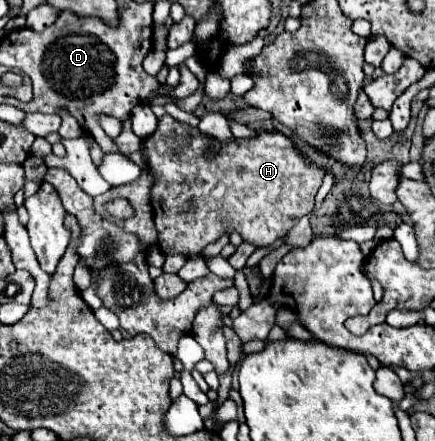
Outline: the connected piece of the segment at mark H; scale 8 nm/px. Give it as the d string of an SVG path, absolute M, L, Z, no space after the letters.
M164 116L160 122L158 122L158 128L152 136L148 136L144 142L142 142L142 154L144 154L144 160L148 164L148 168L152 172L156 172L158 176L158 182L154 184L152 188L152 198L150 198L150 204L152 204L152 210L154 210L154 224L156 224L156 230L158 230L158 248L164 252L164 254L182 254L186 258L192 258L192 256L198 256L208 244L212 244L214 240L218 240L226 230L230 232L240 232L242 238L246 242L254 242L258 248L264 248L264 246L270 246L274 244L278 238L282 238L290 228L296 226L296 222L308 214L312 208L314 208L314 196L318 192L318 188L322 186L322 180L324 180L324 170L310 162L308 158L304 158L296 148L294 148L294 142L280 134L280 132L270 132L270 134L258 134L258 138L254 138L254 142L246 142L246 140L232 140L230 144L222 144L222 150L220 154L214 158L214 160L206 160L204 158L204 152L208 148L208 138L210 136L204 136L198 132L198 128L192 128L192 126L186 126L186 124L180 124L178 120L170 118L170 116Z

